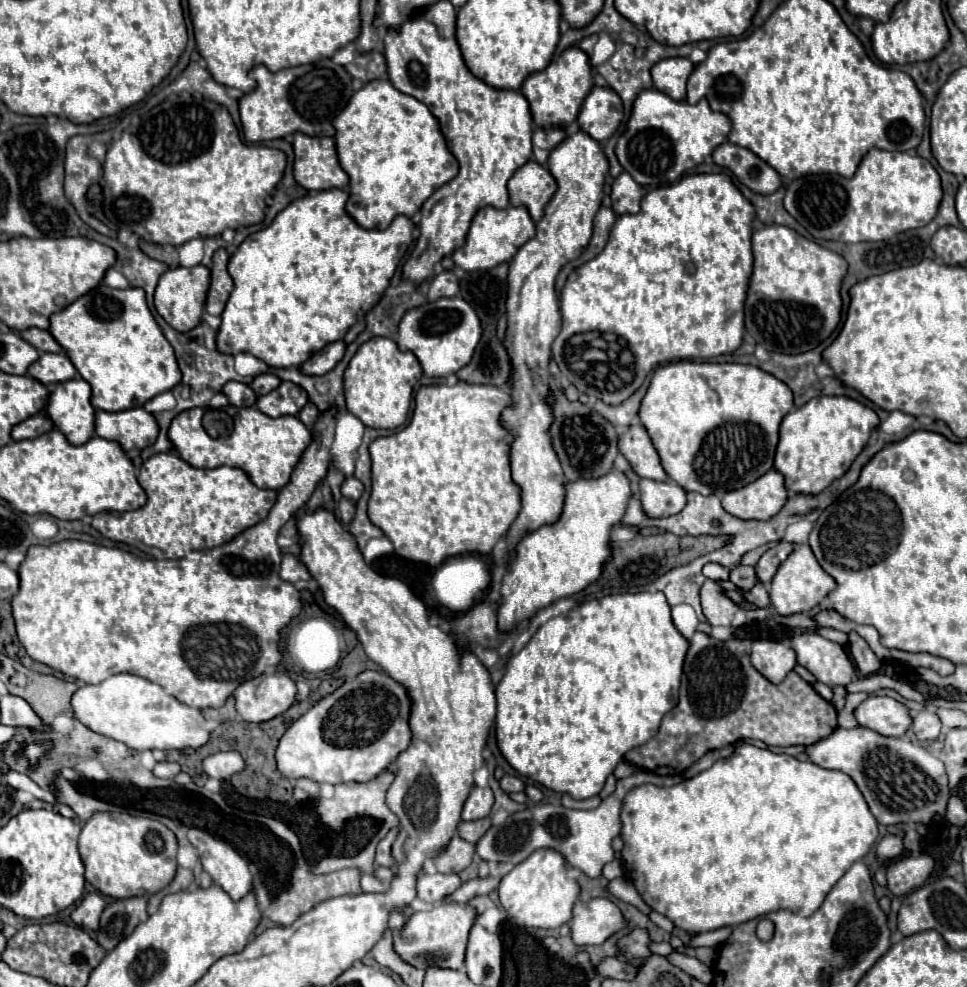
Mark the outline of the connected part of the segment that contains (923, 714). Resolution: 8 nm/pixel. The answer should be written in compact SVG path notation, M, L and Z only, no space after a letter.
M922 708L914 718L912 718L912 730L918 736L918 740L938 740L942 732L942 722L936 712Z

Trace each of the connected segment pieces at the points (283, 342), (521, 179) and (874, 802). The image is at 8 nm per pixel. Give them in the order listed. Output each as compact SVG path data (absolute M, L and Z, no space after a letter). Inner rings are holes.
M338 188L292 200L268 228L250 234L238 246L228 262L234 290L216 334L218 352L232 356L246 352L272 368L300 366L326 344L342 340L348 328L380 300L412 242L414 224L406 216L398 216L386 230L364 230L346 214L346 200L348 192Z
M530 160L510 178L508 192L510 204L528 208L532 220L538 222L542 218L544 206L556 192L556 180L544 166Z
M836 728L830 738L816 742L806 748L810 762L840 770L848 774L856 786L862 790L864 800L868 802L870 812L878 824L896 824L896 822L936 822L944 818L948 804L948 778L940 758L932 756L920 744L912 744L906 738L882 736L870 728ZM884 762L884 772L882 772Z

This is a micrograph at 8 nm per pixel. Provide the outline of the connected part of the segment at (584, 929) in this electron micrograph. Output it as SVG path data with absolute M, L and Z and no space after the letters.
M592 898L590 902L576 902L572 910L572 942L576 946L602 944L608 936L624 926L618 906L608 898Z

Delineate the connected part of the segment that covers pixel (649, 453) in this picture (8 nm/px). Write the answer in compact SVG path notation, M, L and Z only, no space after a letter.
M630 426L626 432L622 432L618 438L618 450L630 462L632 470L640 478L650 478L650 480L668 478L660 464L658 452L650 442L650 436L642 426Z

